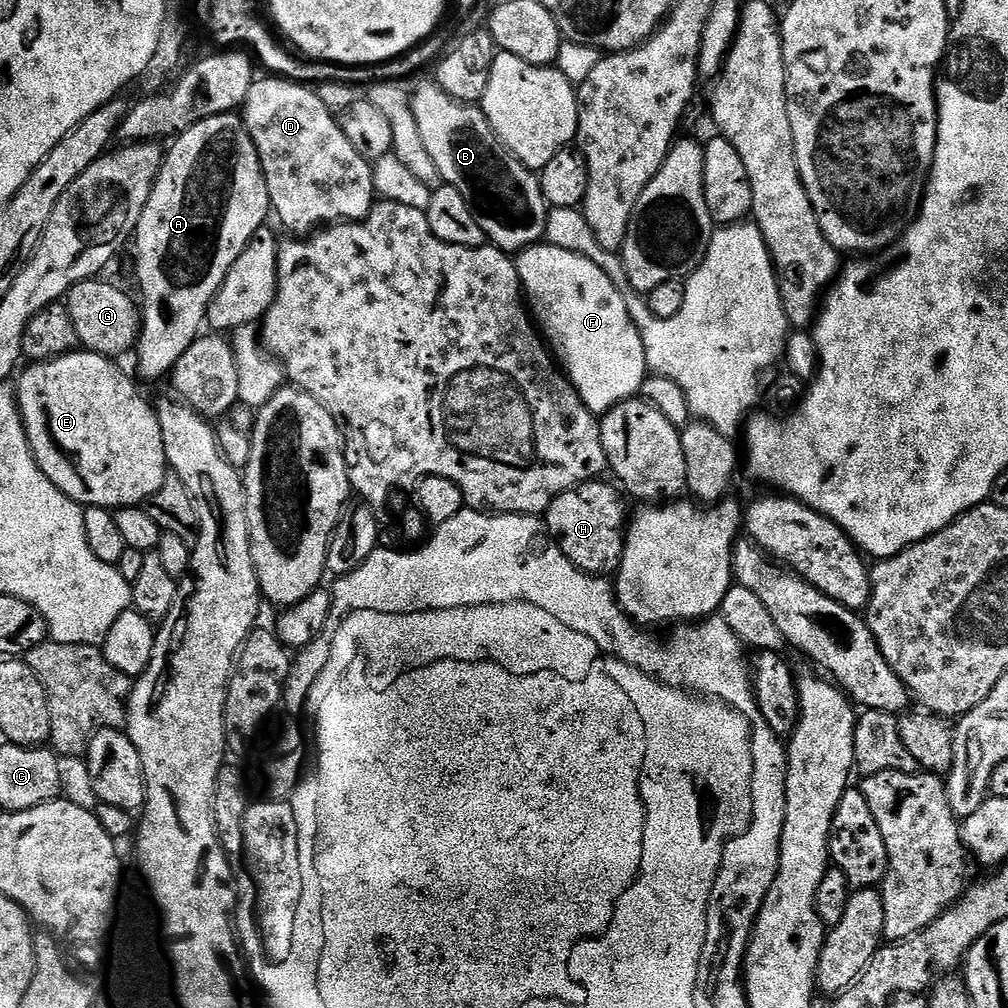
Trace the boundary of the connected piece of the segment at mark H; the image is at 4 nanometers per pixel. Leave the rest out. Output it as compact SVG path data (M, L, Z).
M600 478L588 480L552 497L546 509L546 528L575 568L590 576L604 578L615 573L624 557L626 516L624 520L624 504L620 501L617 485L603 484L602 481Z

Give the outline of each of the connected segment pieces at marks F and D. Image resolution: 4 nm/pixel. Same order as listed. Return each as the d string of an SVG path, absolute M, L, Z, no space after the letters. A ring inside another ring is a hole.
M541 242L531 248L525 249L515 257L515 262L516 269L520 275L520 287L524 293L527 307L530 309L530 315L537 329L542 333L543 339L546 341L547 347L550 349L553 357L558 361L559 367L566 373L569 382L575 386L576 392L582 398L584 405L594 414L603 414L609 412L615 404L633 399L639 393L642 385L644 385L645 379L649 375L649 370L648 363L646 362L646 350L642 346L642 338L638 334L638 330L626 310L624 292L616 288L614 282L610 282L610 278L592 260L586 259L582 255L574 255L568 250L562 250L558 246L547 242Z
M271 74L265 75L263 78L265 80L260 80L260 78L253 79L250 90L246 94L242 105L242 119L245 130L250 134L250 138L254 142L254 150L258 150L258 158L260 159L260 165L266 178L266 186L270 194L270 202L272 203L272 212L274 213L275 219L277 216L292 231L289 232L292 234L311 234L323 229L325 226L331 226L341 222L365 220L370 214L374 201L377 199L370 161L362 158L362 154L358 154L358 150L354 150L354 146L350 146L346 134L342 134L339 119L324 105L319 91L313 90L311 87L305 86L297 81L285 80Z

